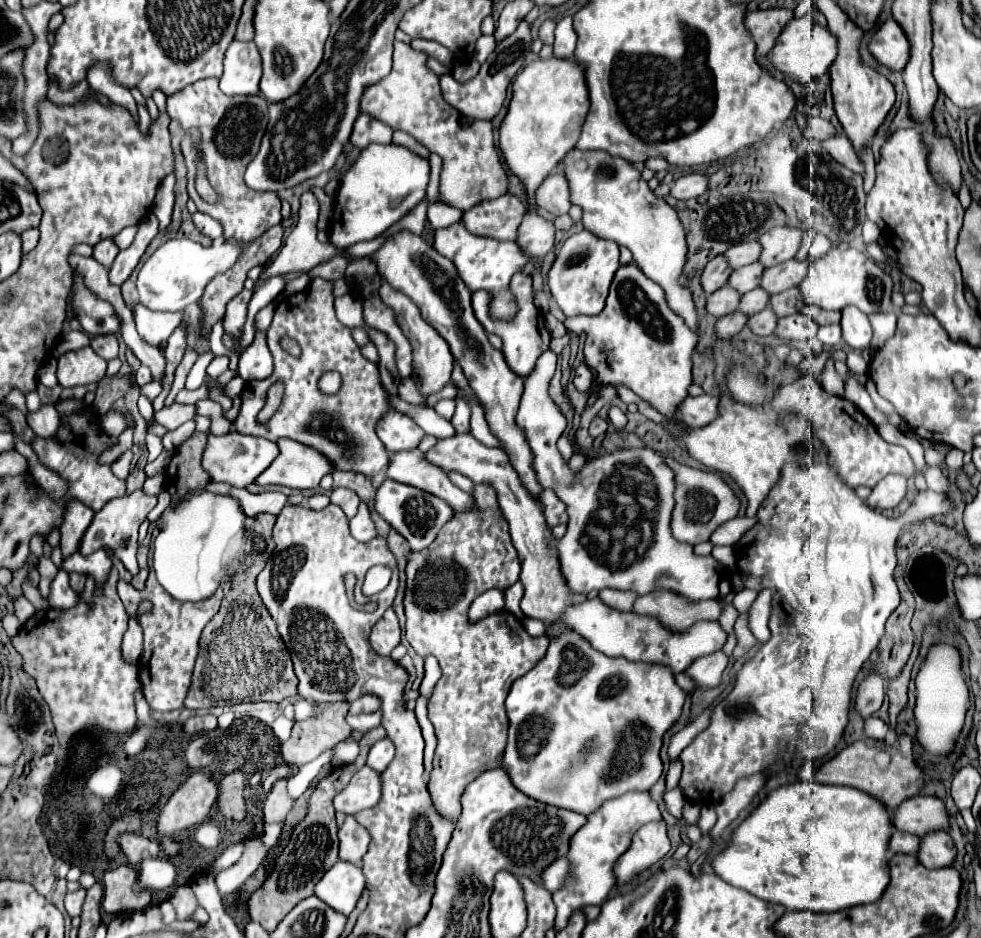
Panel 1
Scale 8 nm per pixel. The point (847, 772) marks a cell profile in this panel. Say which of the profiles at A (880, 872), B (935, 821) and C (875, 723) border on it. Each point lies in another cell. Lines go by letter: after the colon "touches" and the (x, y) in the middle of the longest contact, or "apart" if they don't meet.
A: touches (853, 788)
B: touches (902, 800)
C: touches (872, 738)

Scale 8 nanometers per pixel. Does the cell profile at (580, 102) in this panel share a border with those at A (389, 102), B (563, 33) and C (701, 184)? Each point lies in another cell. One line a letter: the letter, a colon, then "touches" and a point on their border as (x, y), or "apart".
A: touches (501, 159)
B: touches (562, 58)
C: apart

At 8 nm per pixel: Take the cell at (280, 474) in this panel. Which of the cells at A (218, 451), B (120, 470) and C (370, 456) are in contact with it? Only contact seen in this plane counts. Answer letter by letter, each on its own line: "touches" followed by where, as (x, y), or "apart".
A: touches (269, 463)
B: apart
C: touches (308, 446)

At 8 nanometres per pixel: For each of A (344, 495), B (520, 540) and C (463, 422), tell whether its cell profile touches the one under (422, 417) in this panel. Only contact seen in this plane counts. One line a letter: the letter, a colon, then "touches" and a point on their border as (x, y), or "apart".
A: apart
B: touches (447, 437)
C: touches (453, 426)

